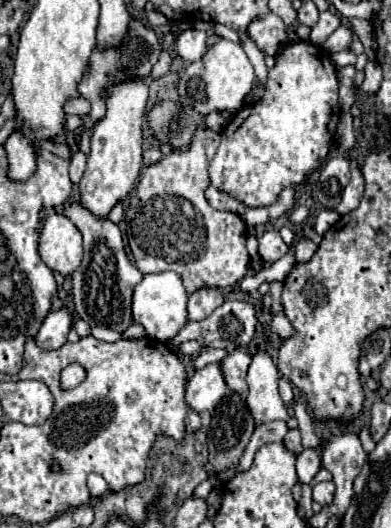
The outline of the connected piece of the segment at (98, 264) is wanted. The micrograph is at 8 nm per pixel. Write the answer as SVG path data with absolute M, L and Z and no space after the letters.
M67 202L63 214L79 228L83 234L83 262L73 272L73 302L75 312L81 320L85 320L89 326L105 326L117 332L125 332L131 324L131 296L137 282L141 282L143 274L135 268L135 264L129 262L121 230L117 224L109 222L109 218L97 216L89 212L81 202Z

